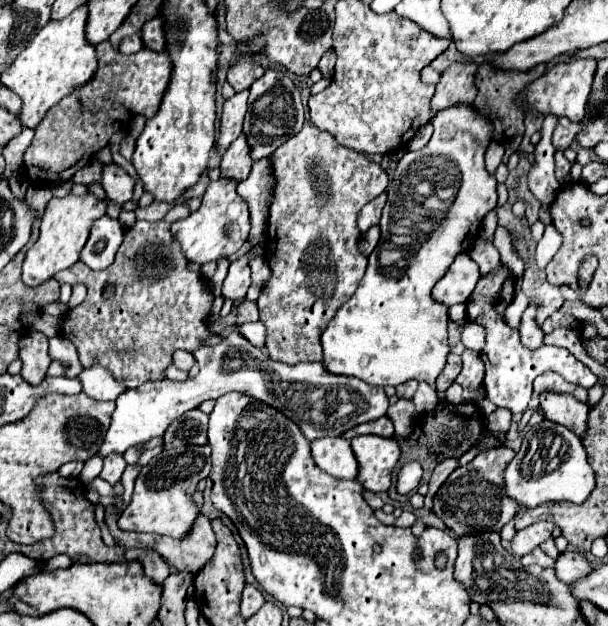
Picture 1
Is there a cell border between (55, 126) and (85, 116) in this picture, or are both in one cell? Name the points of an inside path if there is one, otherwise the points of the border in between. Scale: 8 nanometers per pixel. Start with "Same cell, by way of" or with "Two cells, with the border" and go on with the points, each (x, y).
Same cell, by way of (57, 124), (66, 123)

